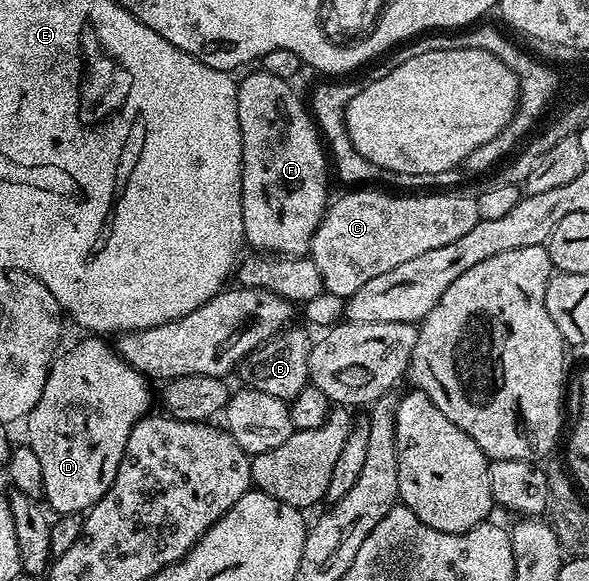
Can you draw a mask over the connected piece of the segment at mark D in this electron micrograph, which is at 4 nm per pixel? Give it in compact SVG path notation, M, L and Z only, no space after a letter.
M85 336L66 354L64 351L49 367L43 396L39 396L39 404L35 404L27 419L27 445L39 456L39 468L43 468L43 502L57 516L87 512L108 492L119 472L131 428L150 413L150 383L145 375L127 365L116 349L105 342L108 341L101 336Z

